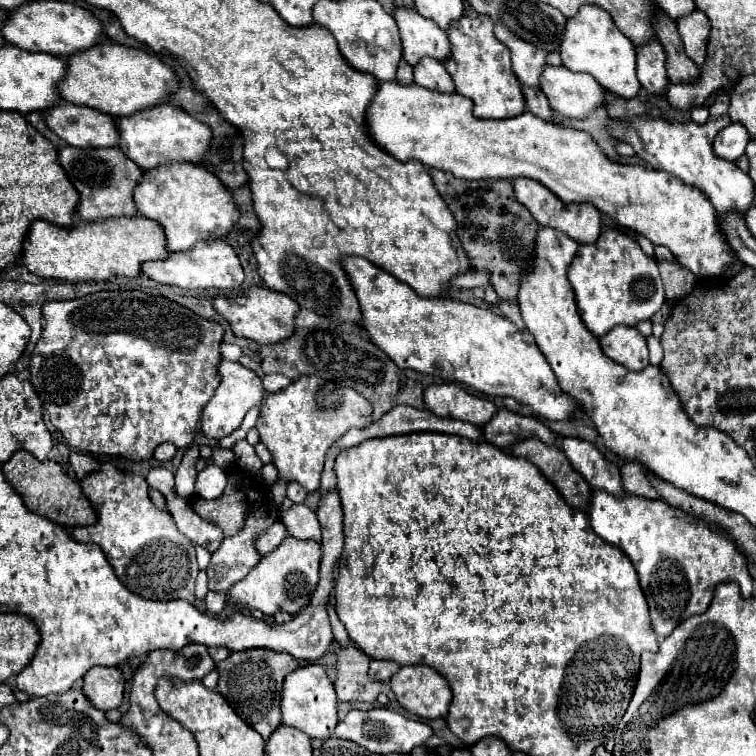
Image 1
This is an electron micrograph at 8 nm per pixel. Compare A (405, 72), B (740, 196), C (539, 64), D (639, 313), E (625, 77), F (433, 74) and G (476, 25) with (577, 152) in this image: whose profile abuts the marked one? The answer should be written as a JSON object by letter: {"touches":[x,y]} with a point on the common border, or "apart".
{"A":{"touches":[403,83]},"B":{"touches":[688,186]},"C":"apart","D":{"touches":[627,230]},"E":"apart","F":{"touches":[432,90]},"G":{"touches":[485,118]}}

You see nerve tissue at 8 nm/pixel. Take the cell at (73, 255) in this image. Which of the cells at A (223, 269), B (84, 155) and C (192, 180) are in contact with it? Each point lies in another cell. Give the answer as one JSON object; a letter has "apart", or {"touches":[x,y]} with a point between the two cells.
{"A":{"touches":[154,259]},"B":{"touches":[106,218]},"C":{"touches":[162,228]}}

